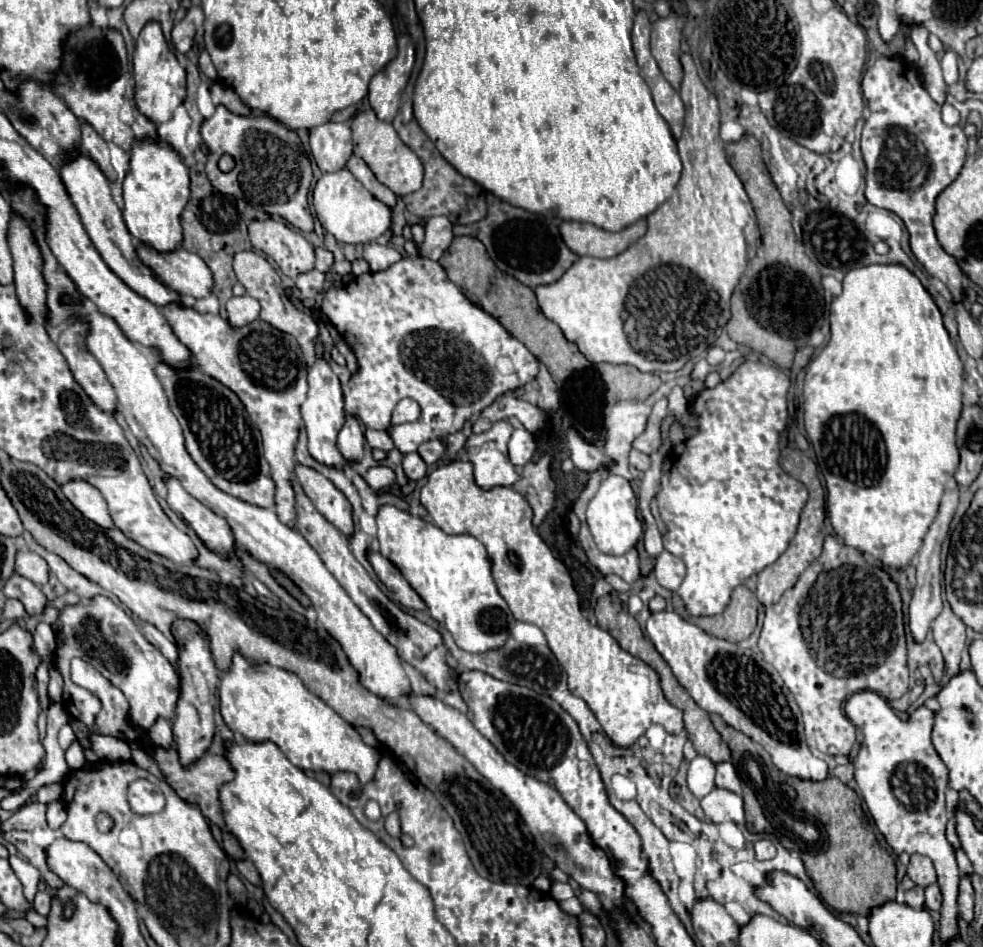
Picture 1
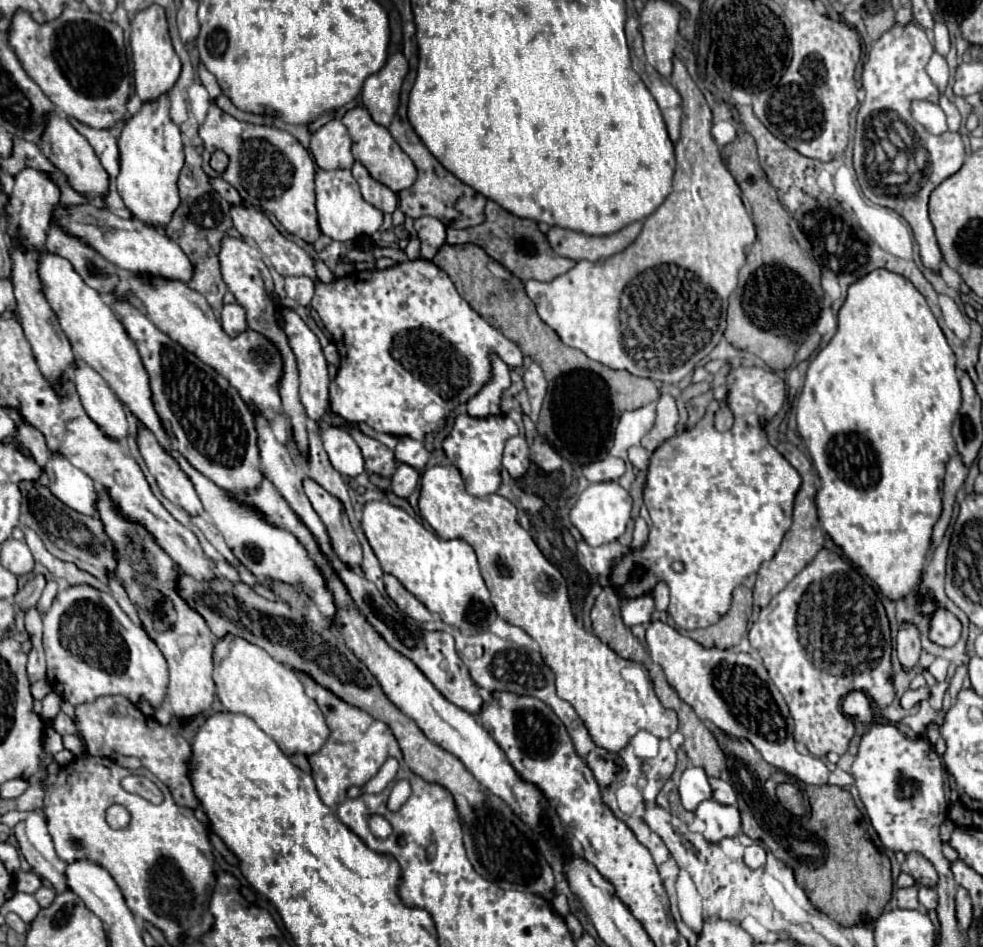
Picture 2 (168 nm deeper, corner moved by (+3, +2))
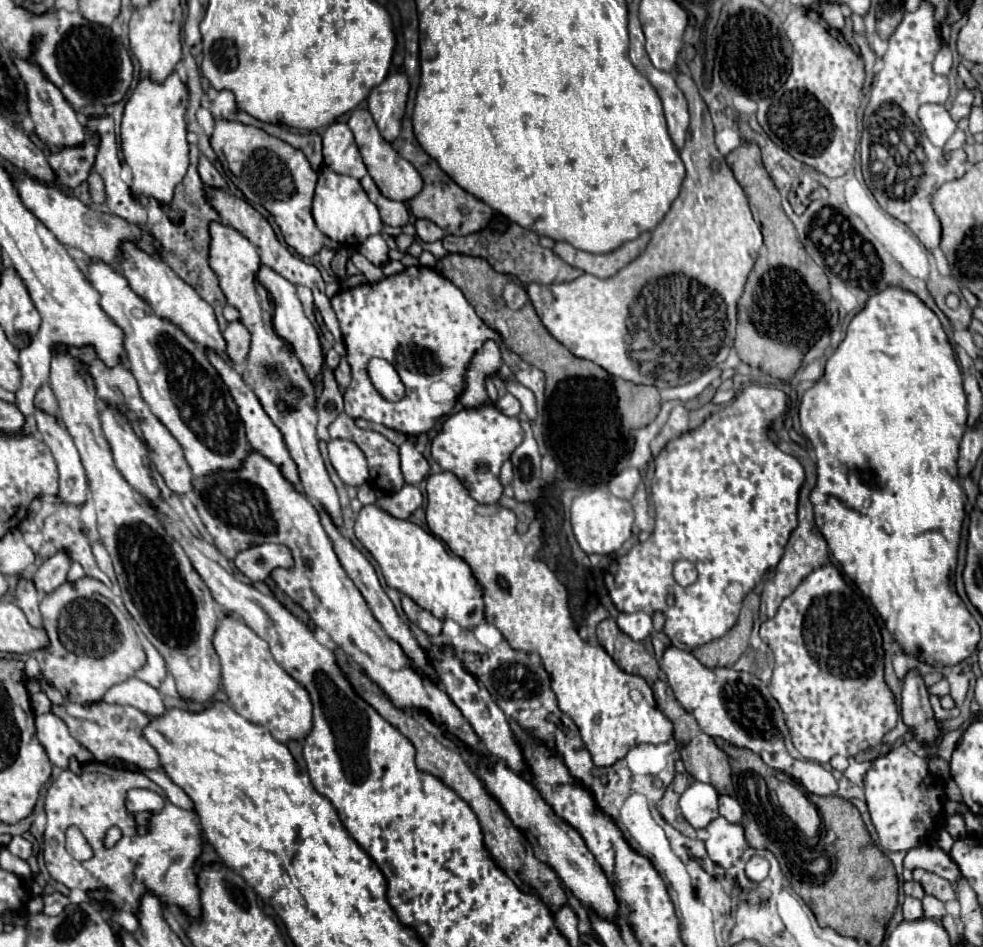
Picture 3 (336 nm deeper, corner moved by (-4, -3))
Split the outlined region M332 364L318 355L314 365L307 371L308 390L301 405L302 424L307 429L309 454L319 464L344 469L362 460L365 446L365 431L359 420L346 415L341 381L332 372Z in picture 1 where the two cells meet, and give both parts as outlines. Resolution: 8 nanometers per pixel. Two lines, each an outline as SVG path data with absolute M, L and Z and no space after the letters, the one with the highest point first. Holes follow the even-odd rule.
M320 355L317 356L314 365L309 367L307 371L308 390L301 405L302 424L307 429L307 447L312 458L319 464L344 469L348 466L347 460L343 459L336 447L338 433L340 433L346 417L344 397L341 381L332 371L332 364Z
M346 415L344 424L338 433L336 447L343 459L351 465L362 460L365 446L365 431L359 420L354 416Z

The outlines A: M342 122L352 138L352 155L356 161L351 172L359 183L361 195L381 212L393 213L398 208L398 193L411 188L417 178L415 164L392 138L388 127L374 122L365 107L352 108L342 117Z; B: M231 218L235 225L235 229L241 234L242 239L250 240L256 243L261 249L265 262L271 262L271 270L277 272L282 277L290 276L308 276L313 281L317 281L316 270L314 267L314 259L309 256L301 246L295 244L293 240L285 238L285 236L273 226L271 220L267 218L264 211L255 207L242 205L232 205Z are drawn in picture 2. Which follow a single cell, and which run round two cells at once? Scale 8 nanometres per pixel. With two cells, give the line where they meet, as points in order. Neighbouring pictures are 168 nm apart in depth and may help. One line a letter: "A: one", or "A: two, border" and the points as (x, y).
A: two, border (356, 161), (378, 181), (397, 193)
B: one

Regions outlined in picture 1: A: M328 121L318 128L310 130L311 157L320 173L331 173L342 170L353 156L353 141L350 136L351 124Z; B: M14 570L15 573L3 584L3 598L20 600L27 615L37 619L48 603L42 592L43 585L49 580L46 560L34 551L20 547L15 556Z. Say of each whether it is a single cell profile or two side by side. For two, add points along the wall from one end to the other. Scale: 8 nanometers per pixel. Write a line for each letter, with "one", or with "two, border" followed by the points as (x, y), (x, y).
A: one
B: two, border (15, 573), (22, 575), (41, 587)

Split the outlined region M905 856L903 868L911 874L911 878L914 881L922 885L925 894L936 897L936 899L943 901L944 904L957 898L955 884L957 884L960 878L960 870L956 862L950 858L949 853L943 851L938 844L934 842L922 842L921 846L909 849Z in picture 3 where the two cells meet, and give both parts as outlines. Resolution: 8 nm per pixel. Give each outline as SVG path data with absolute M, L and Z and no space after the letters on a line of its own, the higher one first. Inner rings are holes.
M922 842L921 846L909 849L905 856L903 868L910 874L915 869L931 871L953 884L957 884L960 878L961 873L956 862L934 842Z
M915 869L911 873L911 878L922 885L925 894L936 897L936 899L943 901L944 904L957 898L955 884L950 883L950 881L939 875L935 875L931 871Z

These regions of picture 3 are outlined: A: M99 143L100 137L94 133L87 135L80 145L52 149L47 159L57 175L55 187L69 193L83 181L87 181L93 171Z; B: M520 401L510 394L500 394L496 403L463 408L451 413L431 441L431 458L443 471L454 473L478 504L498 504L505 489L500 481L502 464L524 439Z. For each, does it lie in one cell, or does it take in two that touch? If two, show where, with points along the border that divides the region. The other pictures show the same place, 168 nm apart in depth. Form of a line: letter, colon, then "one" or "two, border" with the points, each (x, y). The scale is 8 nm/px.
A: one
B: two, border (495, 403), (496, 407), (505, 414), (519, 418)

